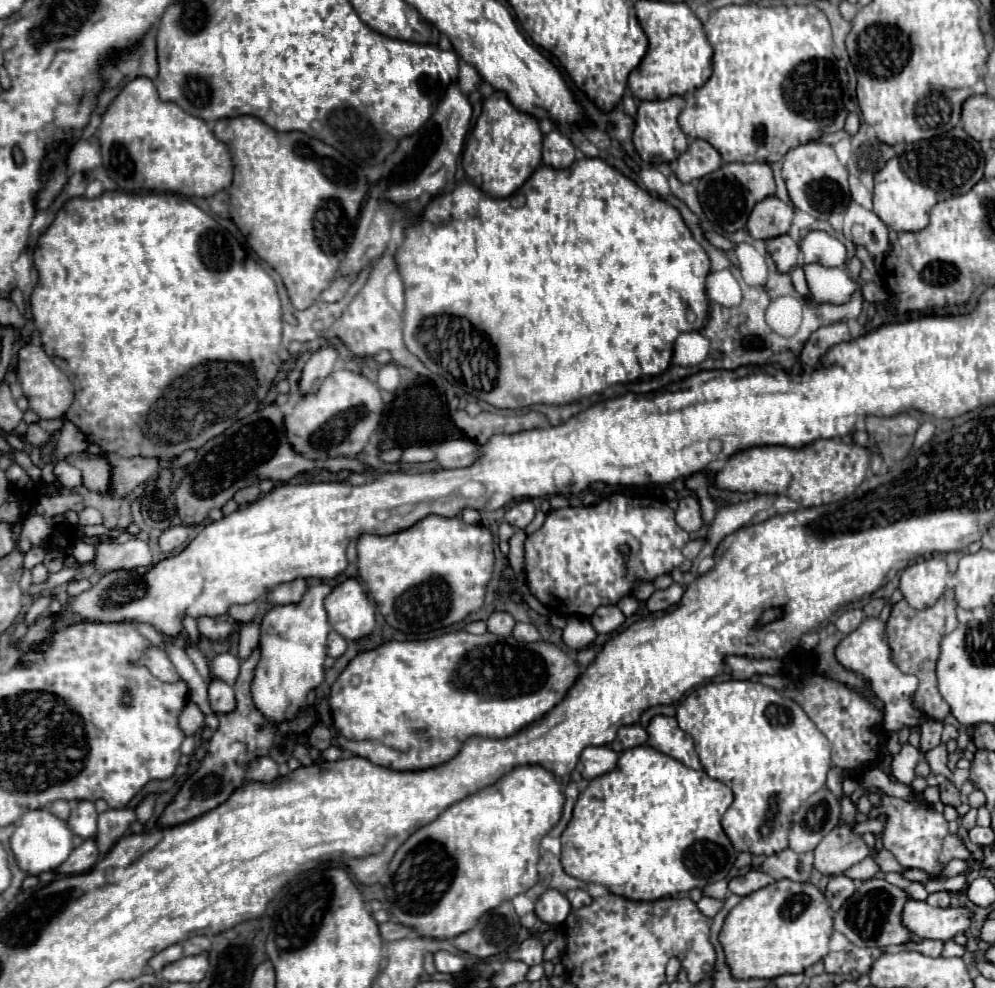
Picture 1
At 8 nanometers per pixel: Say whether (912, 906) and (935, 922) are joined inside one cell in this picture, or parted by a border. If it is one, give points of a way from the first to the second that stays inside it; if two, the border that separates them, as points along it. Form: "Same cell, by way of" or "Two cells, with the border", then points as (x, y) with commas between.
Same cell, by way of (923, 915)

